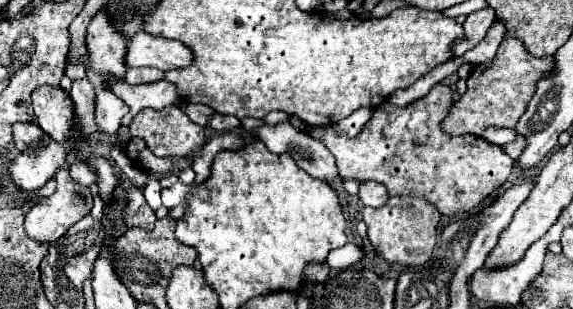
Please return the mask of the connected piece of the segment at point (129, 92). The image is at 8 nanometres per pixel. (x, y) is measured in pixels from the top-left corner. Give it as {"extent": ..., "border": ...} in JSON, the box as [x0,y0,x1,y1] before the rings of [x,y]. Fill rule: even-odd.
{"extent":[109,79,181,127],"border":[[[111,79],[109,83],[111,83],[115,95],[119,95],[119,99],[123,99],[129,105],[129,113],[123,117],[122,126],[128,127],[133,117],[145,107],[163,109],[169,105],[181,103],[179,93],[175,91],[173,83],[167,83],[165,79],[151,83],[151,85],[135,85],[135,87],[125,81],[119,81],[119,79]]]}

